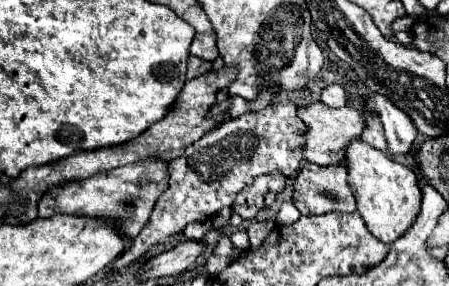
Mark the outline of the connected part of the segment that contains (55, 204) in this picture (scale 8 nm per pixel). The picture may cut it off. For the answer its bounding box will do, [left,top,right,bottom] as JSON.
[38,160,168,240]

